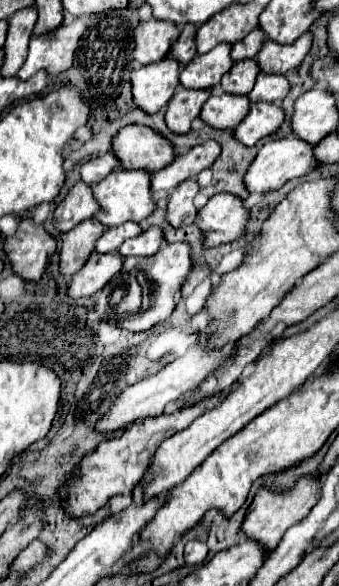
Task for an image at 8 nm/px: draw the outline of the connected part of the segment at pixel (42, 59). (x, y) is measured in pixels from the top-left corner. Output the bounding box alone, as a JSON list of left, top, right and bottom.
[16,18,86,80]

